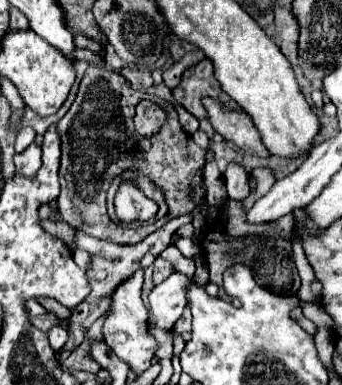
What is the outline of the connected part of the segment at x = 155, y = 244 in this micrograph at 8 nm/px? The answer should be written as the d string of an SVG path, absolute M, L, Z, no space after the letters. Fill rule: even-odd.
M180 215L176 219L170 219L166 221L160 229L156 229L154 233L150 233L142 243L136 243L134 247L122 247L122 245L114 245L114 243L108 243L108 241L102 241L102 239L96 239L96 237L90 237L90 235L84 235L82 231L76 231L76 245L90 251L92 255L92 265L90 269L86 271L88 279L90 279L90 285L92 285L92 291L90 295L86 297L84 303L80 303L78 307L74 307L74 313L70 317L70 337L68 337L68 343L64 349L76 349L82 341L84 341L84 331L98 319L104 315L104 311L108 311L110 307L110 299L112 299L112 293L116 291L118 285L122 285L126 279L130 279L136 269L140 267L140 259L146 255L146 253L152 253L152 255L160 255L172 241L172 235L176 233L178 227L186 225L186 223L192 223L192 215Z

